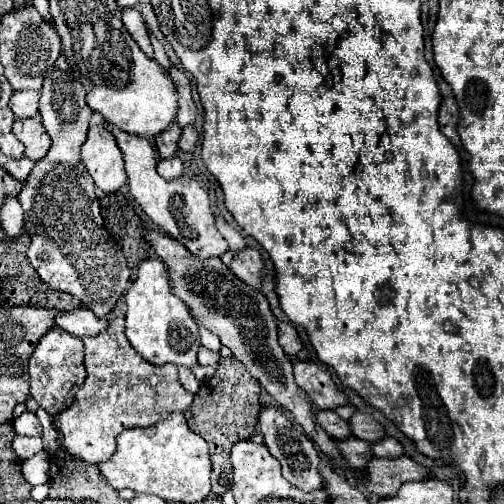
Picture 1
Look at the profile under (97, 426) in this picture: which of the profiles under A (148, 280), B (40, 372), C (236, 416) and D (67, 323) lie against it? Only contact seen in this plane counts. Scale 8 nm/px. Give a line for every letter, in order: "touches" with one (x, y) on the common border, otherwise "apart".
A: touches (139, 353)
B: touches (81, 385)
C: touches (190, 404)
D: touches (99, 331)

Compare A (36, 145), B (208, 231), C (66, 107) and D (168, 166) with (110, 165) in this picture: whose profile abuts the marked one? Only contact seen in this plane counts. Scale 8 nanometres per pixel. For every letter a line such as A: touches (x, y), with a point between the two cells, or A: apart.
A: apart
B: touches (120, 151)
C: touches (83, 165)
D: apart

